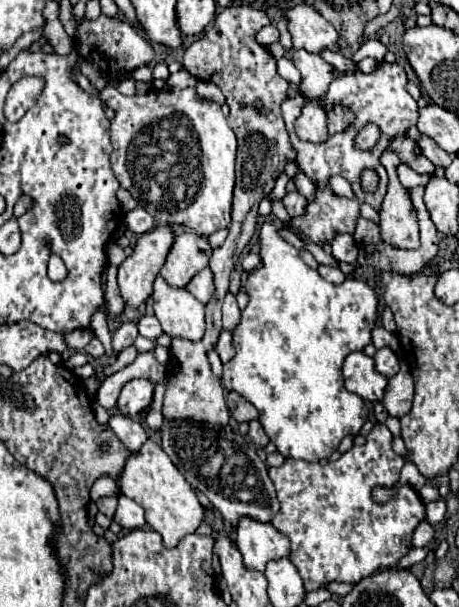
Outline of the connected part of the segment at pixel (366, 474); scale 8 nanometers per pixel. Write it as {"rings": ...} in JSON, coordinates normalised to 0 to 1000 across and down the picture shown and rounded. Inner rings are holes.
{"rings":[[[817,699],[800,728],[791,735],[769,735],[734,761],[712,761],[708,768],[625,755],[617,768],[586,771],[586,787],[599,797],[603,824],[612,840],[595,853],[595,867],[634,890],[630,923],[651,939],[664,972],[704,969],[712,959],[756,959],[778,962],[786,952],[817,946],[830,936],[856,936],[891,906],[900,873],[917,857],[926,857],[926,830],[904,804],[874,801],[865,820],[839,830],[817,830],[808,824],[808,807],[821,797],[852,801],[869,791],[878,755],[856,745],[856,715],[839,699]]]}

